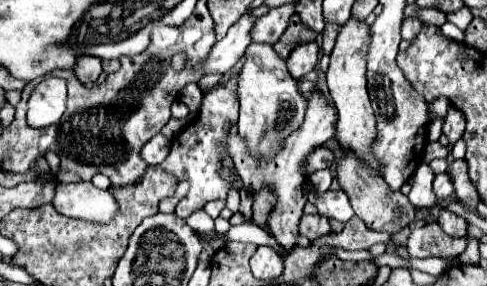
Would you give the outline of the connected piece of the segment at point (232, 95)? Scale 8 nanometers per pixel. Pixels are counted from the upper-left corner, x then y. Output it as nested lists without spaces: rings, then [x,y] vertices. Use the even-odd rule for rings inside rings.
[[[235,74],[227,84],[217,84],[203,96],[203,104],[197,116],[197,122],[191,122],[181,134],[177,134],[171,142],[169,156],[161,162],[165,172],[177,178],[177,182],[189,182],[187,196],[177,204],[175,214],[187,218],[195,210],[203,208],[209,200],[227,198],[229,184],[219,176],[219,168],[223,166],[223,150],[227,150],[227,136],[231,126],[237,122],[239,114],[239,94],[237,94],[237,78]]]

